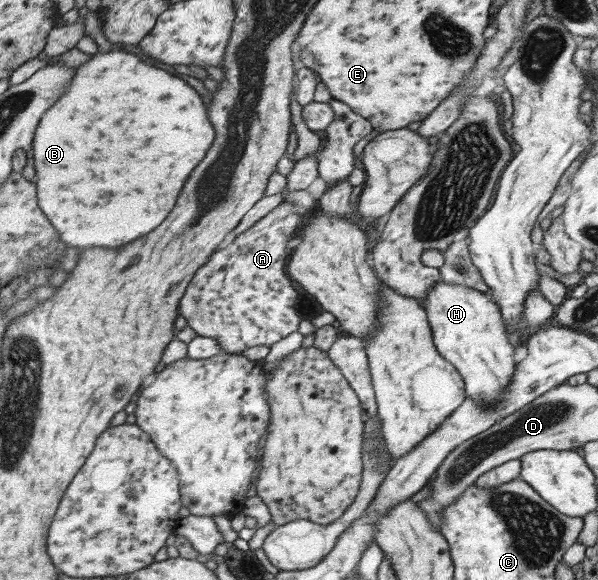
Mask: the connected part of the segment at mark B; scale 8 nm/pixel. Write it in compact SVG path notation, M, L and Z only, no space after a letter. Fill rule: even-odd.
M114 49L106 53L98 52L78 67L70 86L64 92L64 96L52 108L48 108L48 112L42 116L40 124L36 127L36 136L33 140L32 150L34 152L32 154L34 154L34 166L36 166L38 204L40 204L40 210L52 222L52 226L58 230L62 242L79 249L94 247L114 249L122 244L128 245L128 242L134 242L140 236L146 236L168 216L168 212L174 208L176 198L178 198L184 182L188 180L190 172L206 156L206 152L214 140L214 128L208 120L208 112L206 112L206 106L204 106L200 94L192 86L188 86L182 78L172 76L156 66L142 62L134 53Z

